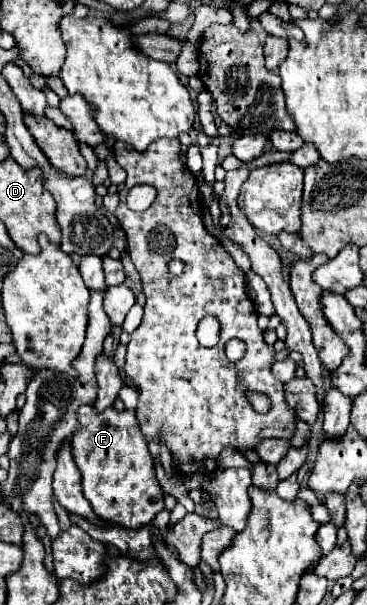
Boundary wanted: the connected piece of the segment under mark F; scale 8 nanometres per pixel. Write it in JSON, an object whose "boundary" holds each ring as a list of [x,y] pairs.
{"boundary":[[[81,406],[79,430],[71,438],[71,454],[81,472],[83,496],[89,500],[97,518],[125,528],[143,528],[165,508],[155,464],[133,410],[117,412],[109,408],[95,414],[89,406]]]}

